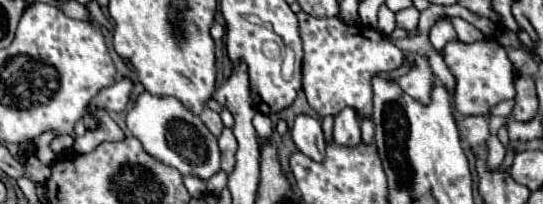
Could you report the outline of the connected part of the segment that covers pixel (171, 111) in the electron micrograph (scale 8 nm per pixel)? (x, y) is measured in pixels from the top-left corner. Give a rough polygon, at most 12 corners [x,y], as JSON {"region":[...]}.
{"region":[[137,95],[129,131],[203,181],[221,171],[217,137],[179,99]]}

